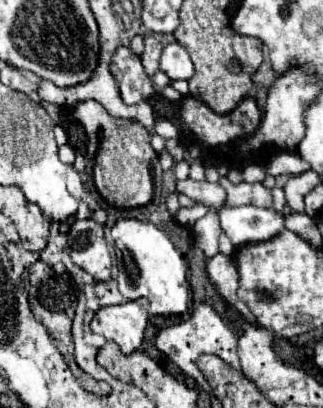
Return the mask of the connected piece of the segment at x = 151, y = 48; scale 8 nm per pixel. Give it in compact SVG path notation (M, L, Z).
M144 36L144 52L142 52L142 64L148 76L154 76L154 72L160 66L160 54L162 54L162 44L152 36Z

